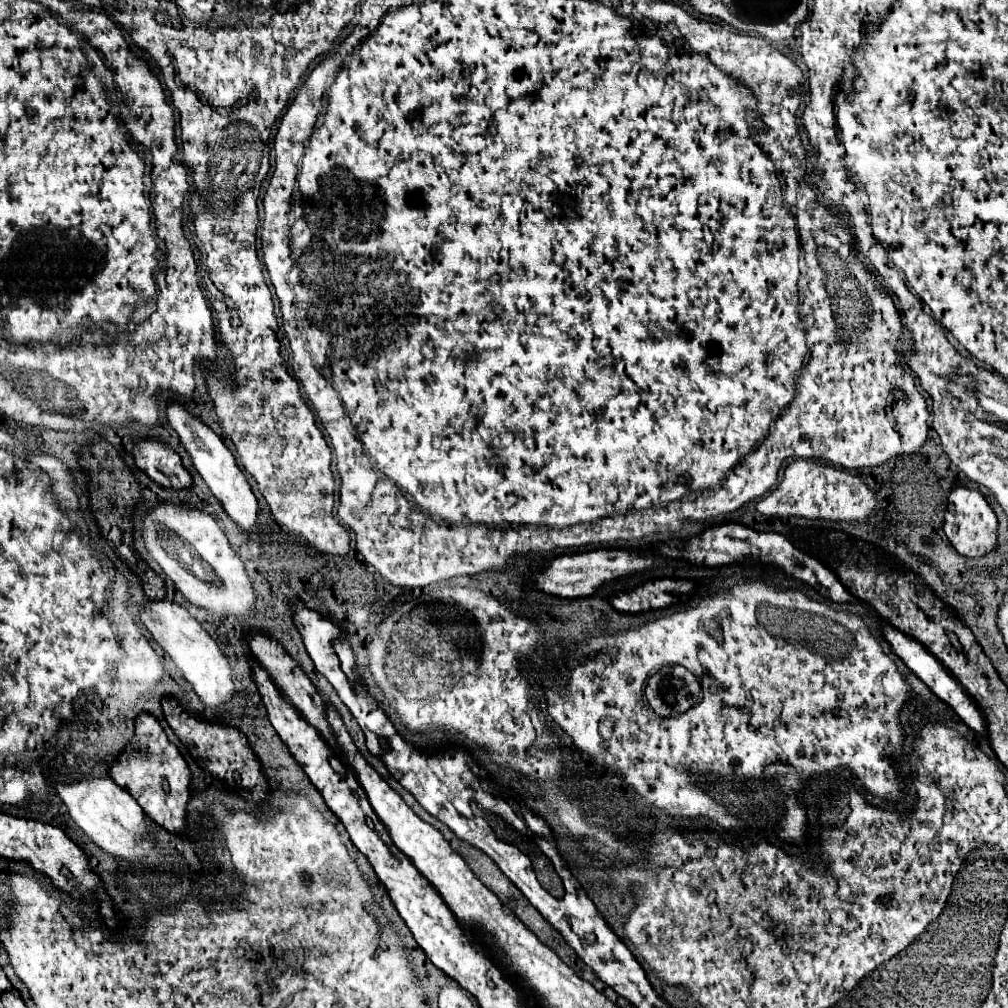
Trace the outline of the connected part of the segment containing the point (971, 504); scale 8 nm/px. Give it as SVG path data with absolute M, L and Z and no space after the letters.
M962 485L954 487L948 497L948 511L944 519L944 531L954 549L966 557L984 557L998 545L998 519L992 507L986 503L980 491L966 489Z

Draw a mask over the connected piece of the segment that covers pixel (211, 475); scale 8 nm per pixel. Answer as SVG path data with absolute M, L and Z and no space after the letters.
M170 403L168 409L166 409L166 413L168 413L168 423L180 435L180 441L182 441L184 449L190 453L196 471L202 475L202 479L210 487L212 495L222 503L224 511L230 515L230 519L244 533L252 533L254 525L256 525L256 519L258 519L258 499L254 497L254 493L252 493L252 489L248 485L246 475L236 465L234 455L228 451L228 447L222 443L222 439L212 429L208 429L202 421L198 421L196 417L192 417L182 405Z

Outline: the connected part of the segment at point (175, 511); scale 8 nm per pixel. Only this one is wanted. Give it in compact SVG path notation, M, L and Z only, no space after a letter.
M162 501L144 517L144 543L162 571L192 605L224 615L252 617L256 605L252 579L242 559L230 547L224 531L210 515Z

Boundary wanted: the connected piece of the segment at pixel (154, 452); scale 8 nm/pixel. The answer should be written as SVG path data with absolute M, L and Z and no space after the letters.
M146 439L134 447L136 465L164 489L184 491L192 487L192 475L182 467L180 455L158 439Z

